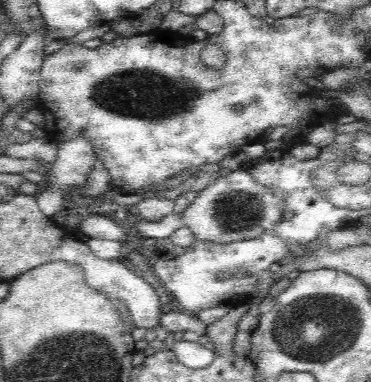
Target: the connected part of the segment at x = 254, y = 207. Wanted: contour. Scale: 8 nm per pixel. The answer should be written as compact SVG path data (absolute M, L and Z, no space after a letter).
M245 167L232 171L200 190L188 208L182 212L181 221L194 235L195 240L230 244L252 240L272 232L284 220L284 195L282 191L258 183Z

